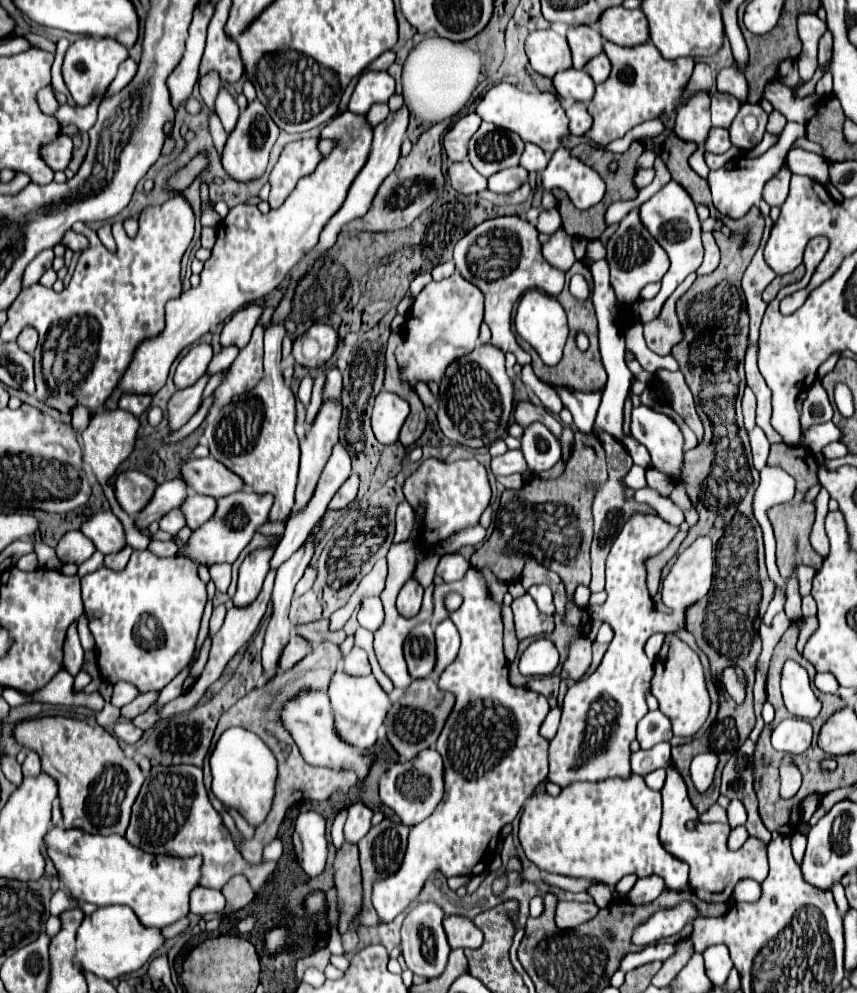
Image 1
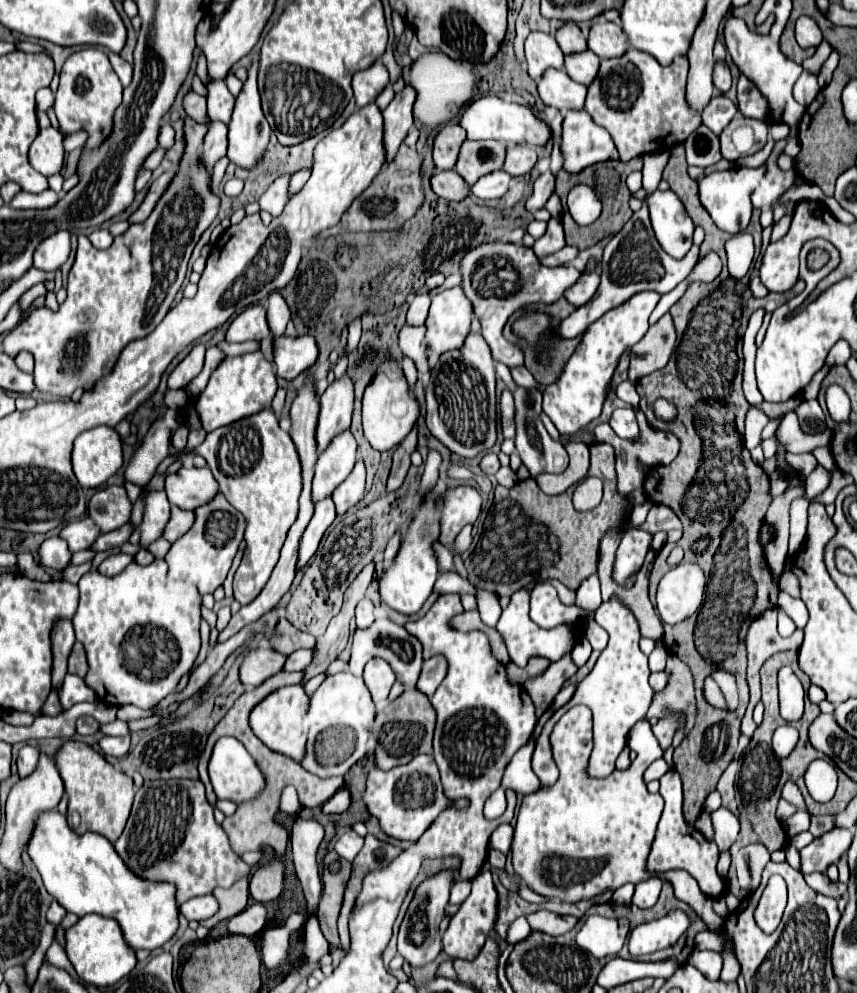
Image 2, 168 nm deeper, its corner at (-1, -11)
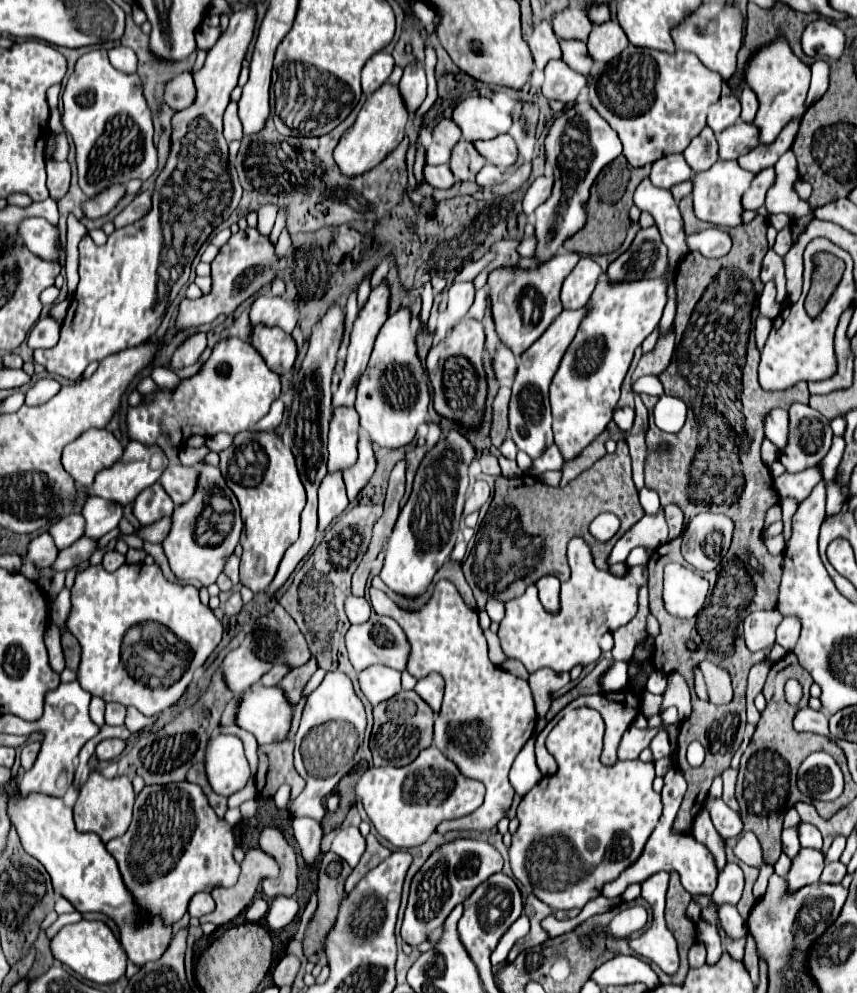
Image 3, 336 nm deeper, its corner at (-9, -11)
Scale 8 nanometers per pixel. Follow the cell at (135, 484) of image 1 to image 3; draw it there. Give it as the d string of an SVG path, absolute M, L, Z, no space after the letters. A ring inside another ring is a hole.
M90 497L82 507L82 517L86 521L86 537L100 539L102 535L118 527L122 515L124 509L118 503L100 497Z

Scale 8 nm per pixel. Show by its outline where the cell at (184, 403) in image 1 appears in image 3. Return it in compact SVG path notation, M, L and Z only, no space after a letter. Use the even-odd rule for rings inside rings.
M130 441L126 447L124 447L124 453L122 453L122 459L118 459L118 463L114 463L114 467L108 467L106 471L100 471L96 477L94 477L94 483L86 489L86 495L88 497L104 497L108 501L114 501L122 507L126 507L128 503L132 503L140 491L144 491L146 487L154 485L162 471L168 467L168 459L166 455L160 451L160 447L146 447L142 443L136 443L136 441Z

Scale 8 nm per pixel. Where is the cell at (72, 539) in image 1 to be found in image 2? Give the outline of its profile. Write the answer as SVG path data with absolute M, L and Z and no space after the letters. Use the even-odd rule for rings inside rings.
M50 537L46 539L40 549L38 549L40 557L42 557L42 563L50 569L66 569L72 561L72 551L66 547L66 541L62 537Z

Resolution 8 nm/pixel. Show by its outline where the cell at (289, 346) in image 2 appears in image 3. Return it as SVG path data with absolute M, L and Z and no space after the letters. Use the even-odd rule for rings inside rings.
M254 325L250 333L250 345L262 355L274 373L288 375L292 371L296 359L296 343L282 329Z

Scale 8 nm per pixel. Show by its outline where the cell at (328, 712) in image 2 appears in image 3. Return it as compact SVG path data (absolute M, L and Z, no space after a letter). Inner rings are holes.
M340 671L326 673L318 689L308 695L300 719L300 729L294 737L294 767L298 775L306 781L306 789L292 803L290 813L294 817L312 817L316 821L322 821L326 813L322 799L330 795L336 783L356 765L354 755L360 747L358 735L364 733L364 727L366 727L364 705L354 693L348 675Z

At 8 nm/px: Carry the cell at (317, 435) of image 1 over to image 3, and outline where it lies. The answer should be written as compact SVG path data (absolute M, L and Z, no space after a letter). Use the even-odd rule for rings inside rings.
M384 279L378 287L374 287L370 291L370 297L368 301L364 303L364 307L360 309L356 321L354 321L354 327L352 327L352 333L350 333L350 345L348 345L348 357L346 357L346 367L344 367L344 377L340 379L340 387L338 391L334 393L332 397L332 405L334 407L352 407L354 405L354 399L356 399L356 385L358 385L358 379L362 375L362 371L366 369L366 363L370 359L370 353L372 353L372 345L374 345L374 339L380 331L380 327L384 325L384 321L388 319L388 303L390 303L390 287L388 287L388 281Z

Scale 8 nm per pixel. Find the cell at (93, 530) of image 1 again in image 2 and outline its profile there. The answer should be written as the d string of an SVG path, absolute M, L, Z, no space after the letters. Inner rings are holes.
M88 517L68 523L60 531L60 537L68 541L68 547L72 553L90 549L94 545L94 539L98 539L98 535L102 535L102 531L98 531L98 527L94 527L94 521Z

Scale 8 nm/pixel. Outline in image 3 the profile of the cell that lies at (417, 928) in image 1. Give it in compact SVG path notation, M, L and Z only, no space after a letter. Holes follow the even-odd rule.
M454 839L436 847L412 879L408 907L400 929L402 939L412 947L426 941L430 929L440 927L458 903L462 903L480 883L484 883L490 875L498 871L502 871L502 857L488 841Z

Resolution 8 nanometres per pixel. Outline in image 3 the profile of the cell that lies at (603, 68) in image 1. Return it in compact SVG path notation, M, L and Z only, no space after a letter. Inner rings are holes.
M560 39L560 47L562 47L562 61L566 61L566 65L582 75L590 75L592 69L592 59L588 55L586 43L578 41L578 39Z

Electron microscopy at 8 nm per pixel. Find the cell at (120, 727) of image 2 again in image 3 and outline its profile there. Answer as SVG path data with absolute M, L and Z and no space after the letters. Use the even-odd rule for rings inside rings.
M78 681L60 683L54 691L46 693L44 715L38 721L34 721L36 729L44 735L42 749L40 749L38 759L32 765L32 769L28 769L20 781L22 795L28 795L34 791L34 793L46 793L46 795L54 795L54 797L64 797L64 793L68 791L68 787L74 781L74 771L76 771L74 759L78 757L78 751L84 747L86 741L90 741L100 731L88 715L90 699L92 699L92 695L86 689L82 689ZM66 707L72 707L70 719L64 715Z

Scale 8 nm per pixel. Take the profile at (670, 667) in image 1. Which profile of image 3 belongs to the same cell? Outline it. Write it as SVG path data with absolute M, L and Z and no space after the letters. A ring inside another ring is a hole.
M666 731L658 733L658 735L652 739L650 749L652 749L652 753L654 753L654 759L662 759L662 757L668 757L668 755L670 755L670 743L668 743Z

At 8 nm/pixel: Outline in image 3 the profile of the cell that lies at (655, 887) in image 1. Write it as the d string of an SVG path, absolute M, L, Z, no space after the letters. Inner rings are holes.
M660 871L642 883L642 897L652 905L654 911L664 911L666 889L668 889L668 873Z

